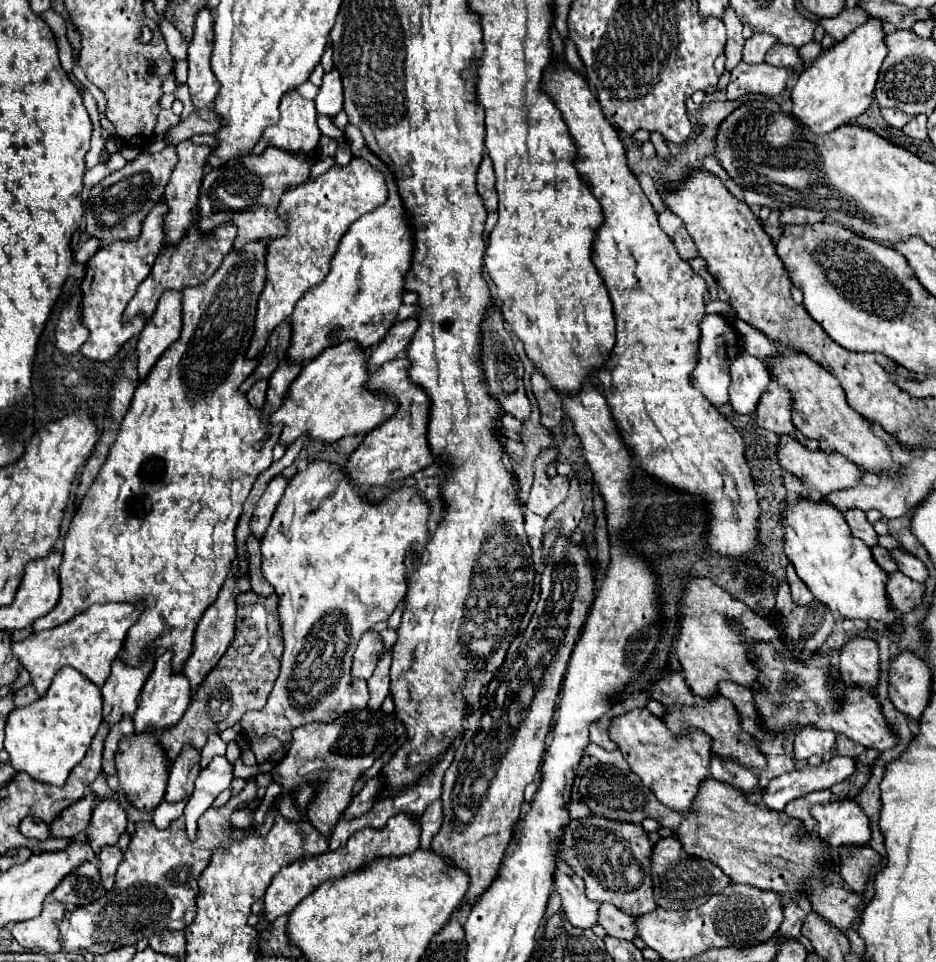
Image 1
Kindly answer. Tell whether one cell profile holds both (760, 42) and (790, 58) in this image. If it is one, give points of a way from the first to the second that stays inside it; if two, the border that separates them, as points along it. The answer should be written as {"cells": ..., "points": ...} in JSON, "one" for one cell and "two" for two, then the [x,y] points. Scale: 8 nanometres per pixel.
{"cells":"two","points":[[764,62],[764,56],[767,54],[767,51],[771,47],[774,47],[778,42]]}

